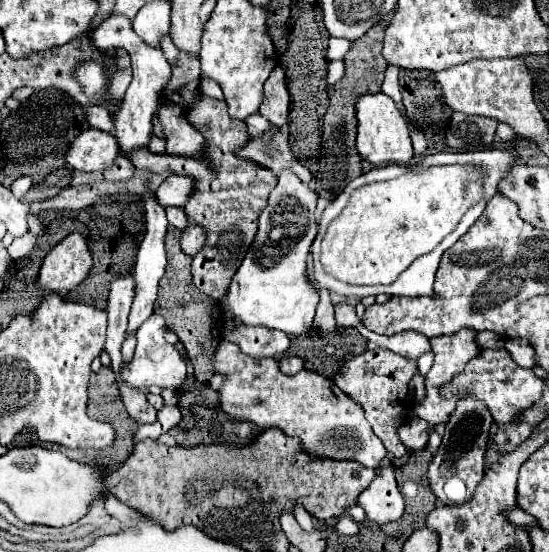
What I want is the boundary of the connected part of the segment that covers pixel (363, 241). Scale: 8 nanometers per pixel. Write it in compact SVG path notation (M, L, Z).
M431 166L413 174L399 176L395 180L371 182L365 184L363 188L353 190L349 204L341 208L339 214L335 214L335 218L331 218L327 224L321 222L321 219L319 221L318 226L323 224L325 228L318 227L317 236L311 246L314 281L328 291L334 292L335 290L327 288L327 282L333 282L329 278L360 286L389 285L395 282L397 276L413 260L431 252L449 232L455 230L461 216L471 204L481 200L483 196L481 180L483 176L479 174L479 170L471 166Z

